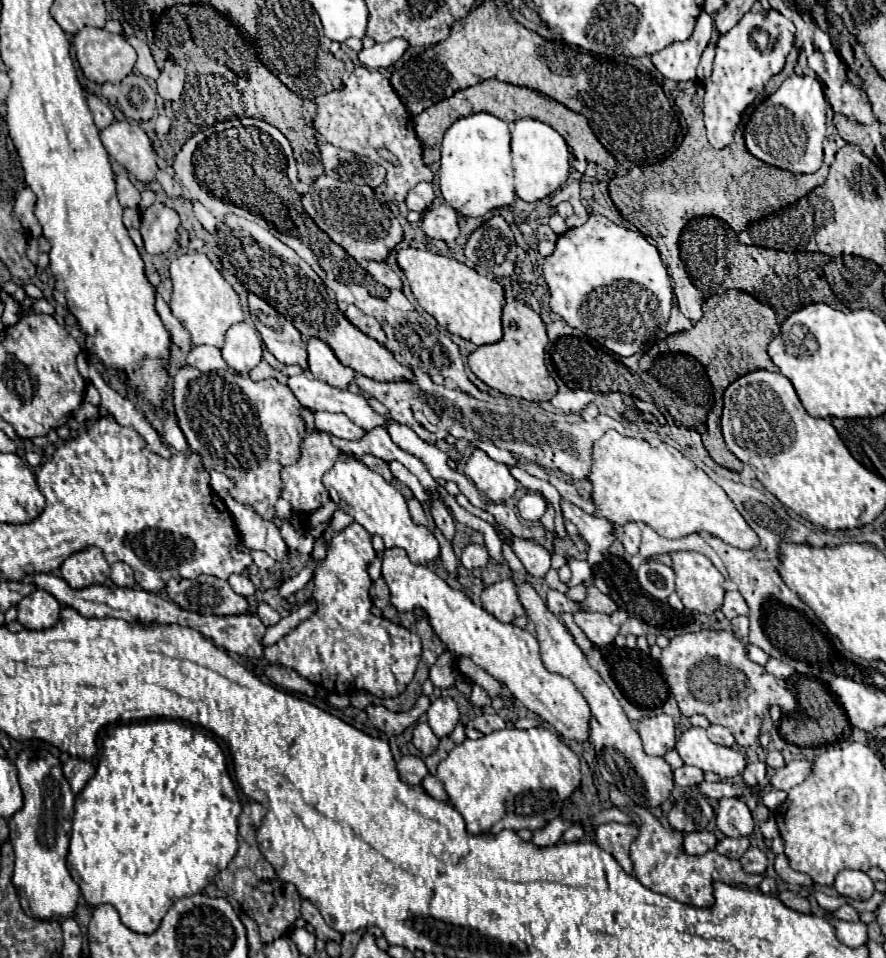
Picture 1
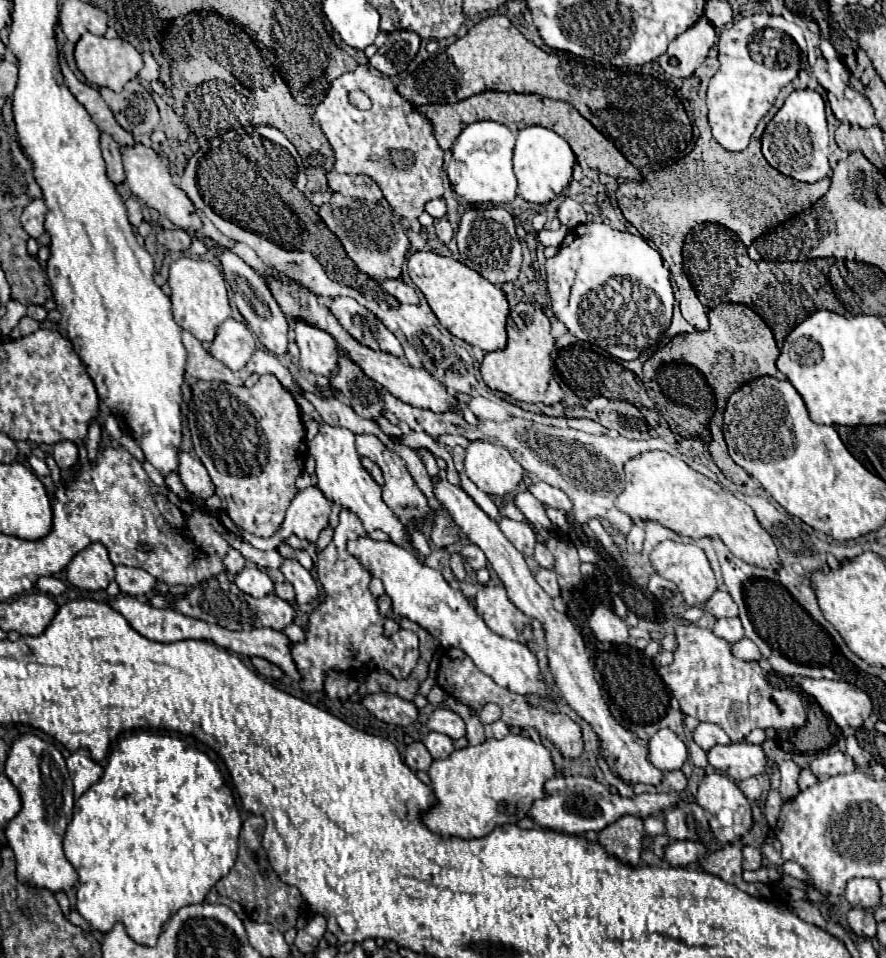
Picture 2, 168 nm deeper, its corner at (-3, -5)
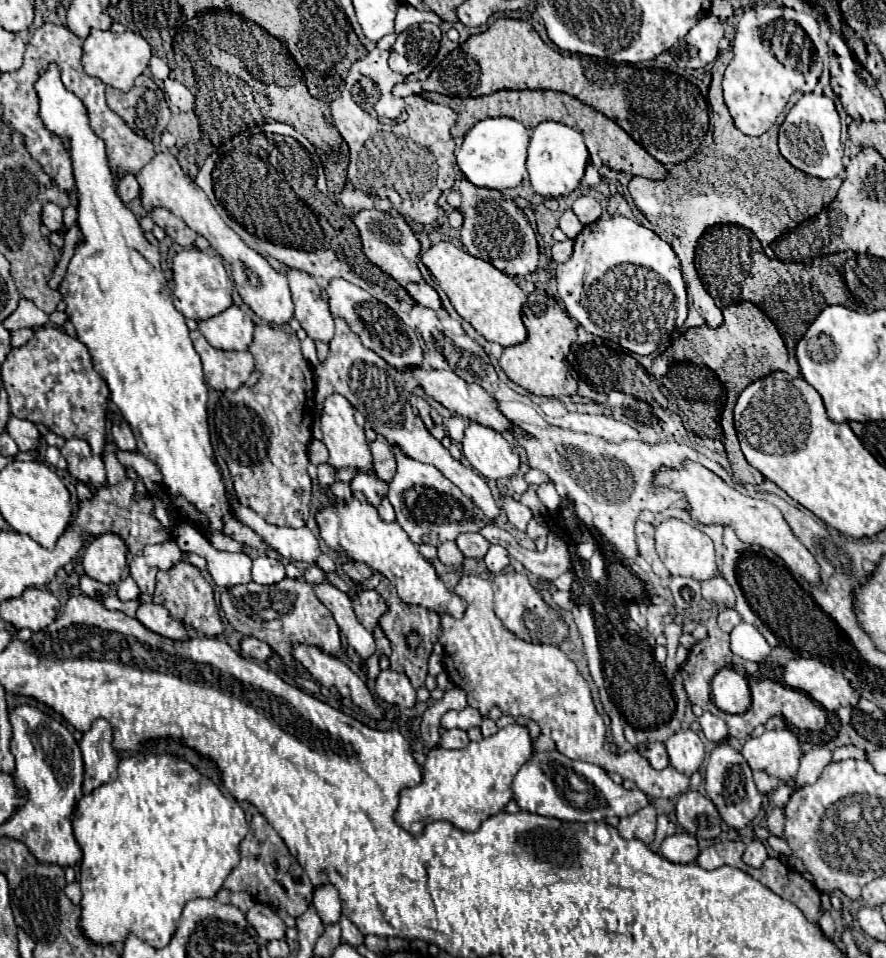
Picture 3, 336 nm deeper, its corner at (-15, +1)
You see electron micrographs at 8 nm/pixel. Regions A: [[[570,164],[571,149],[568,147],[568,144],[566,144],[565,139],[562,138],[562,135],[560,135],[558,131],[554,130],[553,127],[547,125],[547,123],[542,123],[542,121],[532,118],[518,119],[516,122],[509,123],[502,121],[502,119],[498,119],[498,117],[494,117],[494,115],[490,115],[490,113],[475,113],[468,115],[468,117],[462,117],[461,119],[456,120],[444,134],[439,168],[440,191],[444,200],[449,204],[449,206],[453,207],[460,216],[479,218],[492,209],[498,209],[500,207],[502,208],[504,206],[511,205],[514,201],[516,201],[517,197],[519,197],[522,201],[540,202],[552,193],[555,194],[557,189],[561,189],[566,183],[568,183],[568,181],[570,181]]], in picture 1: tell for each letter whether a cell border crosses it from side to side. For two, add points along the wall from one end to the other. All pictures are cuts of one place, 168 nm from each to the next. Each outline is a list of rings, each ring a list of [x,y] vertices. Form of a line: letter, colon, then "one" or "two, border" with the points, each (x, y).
A: two, border (510, 123), (508, 129), (510, 132), (509, 152), (514, 191), (517, 196)

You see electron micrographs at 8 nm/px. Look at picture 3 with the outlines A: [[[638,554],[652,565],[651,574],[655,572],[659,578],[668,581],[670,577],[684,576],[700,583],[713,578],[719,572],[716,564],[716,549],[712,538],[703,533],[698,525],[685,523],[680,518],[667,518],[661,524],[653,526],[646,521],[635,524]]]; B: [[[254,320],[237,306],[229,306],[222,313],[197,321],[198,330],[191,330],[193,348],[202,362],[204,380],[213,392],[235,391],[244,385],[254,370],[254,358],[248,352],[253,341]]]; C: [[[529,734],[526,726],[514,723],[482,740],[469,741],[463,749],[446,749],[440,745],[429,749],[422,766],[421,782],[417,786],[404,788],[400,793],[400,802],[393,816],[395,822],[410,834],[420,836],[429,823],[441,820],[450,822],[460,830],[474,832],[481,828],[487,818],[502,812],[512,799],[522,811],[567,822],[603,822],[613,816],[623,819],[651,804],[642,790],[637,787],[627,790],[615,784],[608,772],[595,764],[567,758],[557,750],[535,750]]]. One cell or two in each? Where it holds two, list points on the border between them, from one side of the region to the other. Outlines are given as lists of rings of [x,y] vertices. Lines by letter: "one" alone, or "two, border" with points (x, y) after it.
A: two, border (654, 526), (653, 538), (656, 553), (661, 563), (672, 576)
B: two, border (198, 329), (216, 348), (247, 351)
C: two, border (534, 749), (518, 768), (511, 781), (509, 786), (512, 798)

